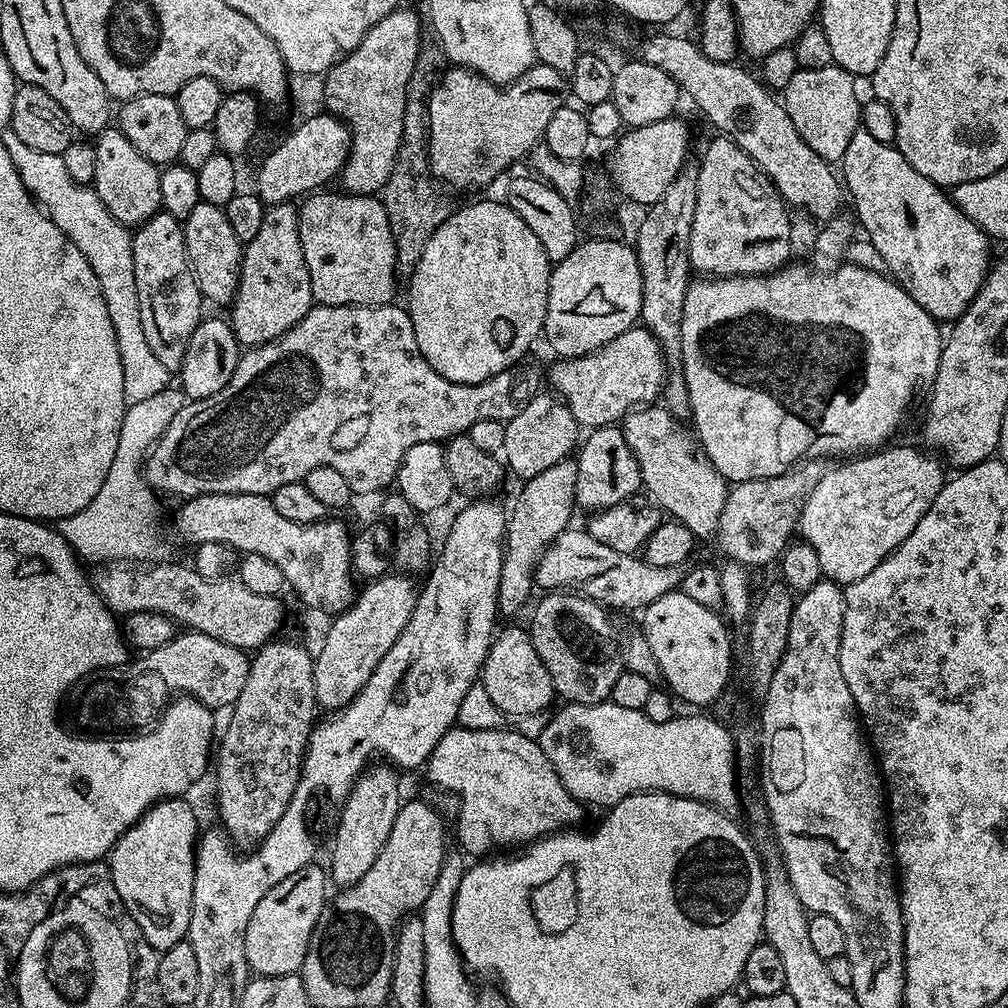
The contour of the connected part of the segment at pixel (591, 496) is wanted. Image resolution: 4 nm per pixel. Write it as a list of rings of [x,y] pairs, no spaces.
[[[619,427],[591,429],[579,445],[575,462],[578,466],[576,502],[581,509],[585,508],[585,513],[601,512],[603,508],[633,499],[641,491],[638,460],[630,446],[626,446],[626,438]]]

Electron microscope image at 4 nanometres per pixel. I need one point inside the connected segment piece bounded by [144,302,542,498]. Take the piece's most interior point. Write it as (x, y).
(347, 387)

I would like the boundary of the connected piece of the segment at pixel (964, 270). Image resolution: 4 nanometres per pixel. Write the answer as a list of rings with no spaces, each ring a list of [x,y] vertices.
[[[861,130],[854,134],[854,138],[850,138],[850,146],[846,146],[846,154],[838,162],[838,168],[847,195],[848,192],[852,195],[852,208],[864,227],[863,235],[874,246],[874,250],[882,254],[882,262],[891,279],[905,288],[914,302],[918,302],[918,306],[926,309],[937,322],[957,320],[968,309],[990,271],[990,237],[973,220],[966,218],[966,214],[956,209],[945,189],[918,174],[918,170],[906,162],[896,147],[878,142],[878,138],[873,138],[871,134]]]

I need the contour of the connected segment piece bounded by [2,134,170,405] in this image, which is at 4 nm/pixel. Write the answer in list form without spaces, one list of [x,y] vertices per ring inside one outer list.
[[[8,134],[3,137],[2,143],[10,154],[26,190],[32,195],[32,199],[44,209],[44,213],[78,246],[78,251],[86,262],[90,262],[90,270],[94,270],[94,278],[98,278],[98,286],[102,286],[102,298],[106,298],[106,311],[110,313],[110,323],[114,326],[114,338],[118,338],[118,354],[122,358],[122,390],[124,391],[125,405],[134,402],[143,402],[158,394],[162,389],[169,387],[170,373],[166,366],[162,366],[159,358],[154,358],[150,346],[146,343],[146,333],[142,330],[142,314],[138,310],[138,286],[134,282],[134,250],[132,249],[132,232],[122,222],[118,222],[106,210],[102,198],[98,198],[96,189],[87,185],[74,182],[66,170],[66,162],[61,154],[42,154],[42,150],[33,150],[26,146],[26,142],[20,141],[16,136]]]

